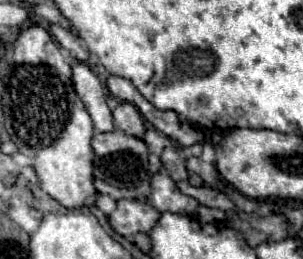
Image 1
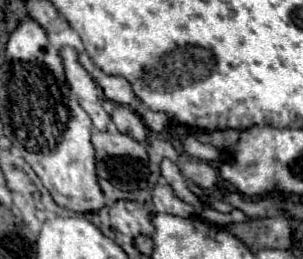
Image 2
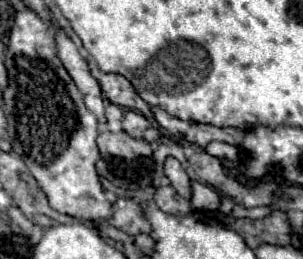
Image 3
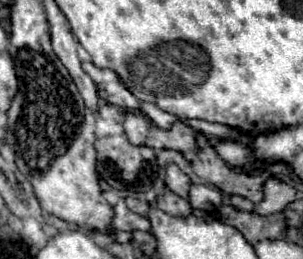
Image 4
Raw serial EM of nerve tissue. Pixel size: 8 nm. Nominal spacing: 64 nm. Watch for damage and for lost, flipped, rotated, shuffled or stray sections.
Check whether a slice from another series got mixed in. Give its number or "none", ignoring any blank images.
none

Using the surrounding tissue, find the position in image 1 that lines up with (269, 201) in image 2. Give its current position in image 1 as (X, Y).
(269, 197)

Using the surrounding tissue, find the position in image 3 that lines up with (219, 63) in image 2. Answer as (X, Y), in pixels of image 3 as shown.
(216, 63)

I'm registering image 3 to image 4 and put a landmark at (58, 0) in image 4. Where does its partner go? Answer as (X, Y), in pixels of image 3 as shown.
(58, 4)

